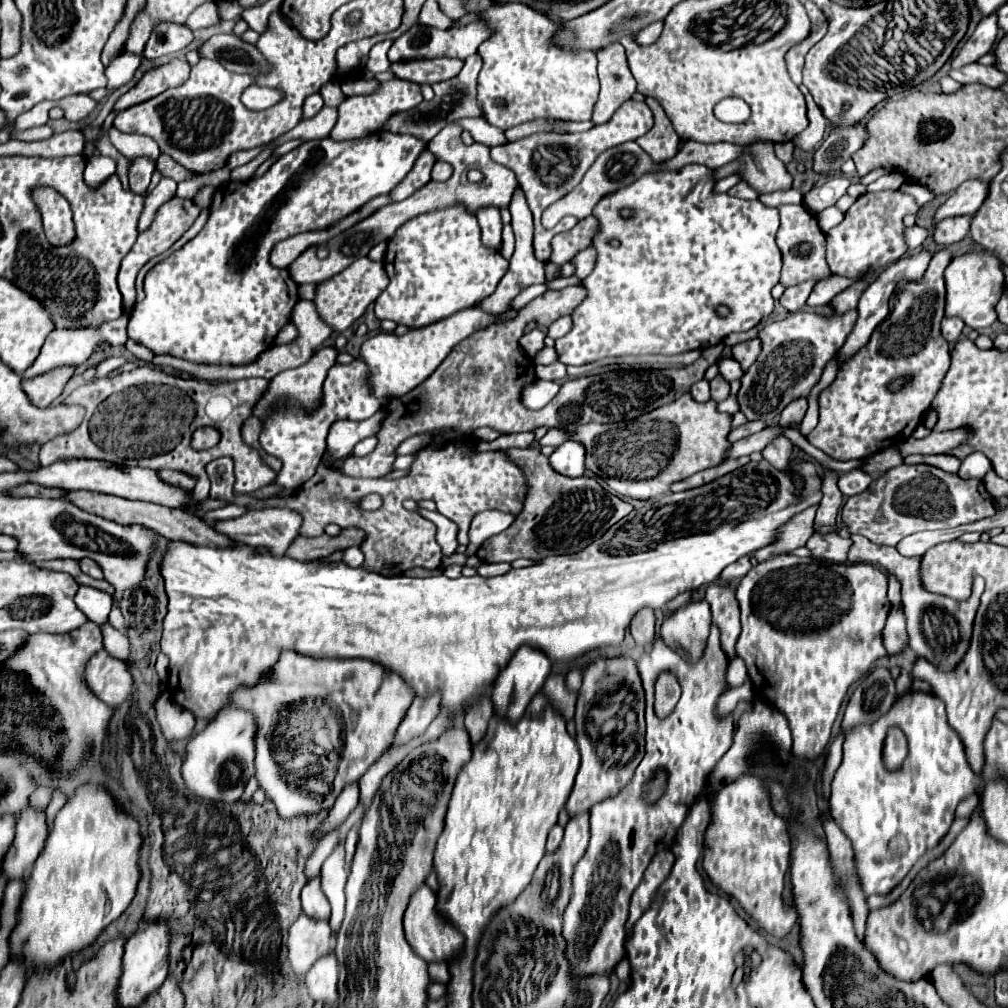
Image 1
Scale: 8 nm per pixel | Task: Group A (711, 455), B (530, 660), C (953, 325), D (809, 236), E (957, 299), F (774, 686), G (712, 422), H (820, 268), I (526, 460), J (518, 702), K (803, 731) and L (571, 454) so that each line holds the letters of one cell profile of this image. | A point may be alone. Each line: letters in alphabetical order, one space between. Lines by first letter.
A G
B J
C
D H
E
F K
I
L

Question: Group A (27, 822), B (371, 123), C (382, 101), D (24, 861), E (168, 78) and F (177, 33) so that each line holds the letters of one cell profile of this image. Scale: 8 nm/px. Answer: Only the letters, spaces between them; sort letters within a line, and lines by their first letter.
A D
B C
E
F

